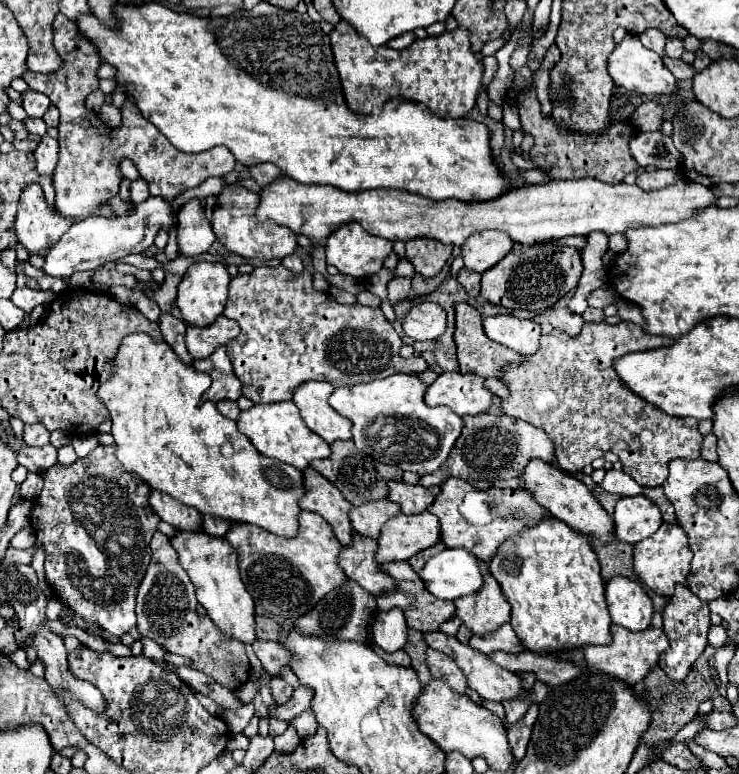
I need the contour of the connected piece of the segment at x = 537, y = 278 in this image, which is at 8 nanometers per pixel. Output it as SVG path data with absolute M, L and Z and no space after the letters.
M551 242L521 246L515 244L513 250L497 262L491 270L487 270L481 278L481 296L497 306L509 310L529 310L541 312L553 306L559 298L577 288L579 276L583 272L581 252L569 246L557 246Z

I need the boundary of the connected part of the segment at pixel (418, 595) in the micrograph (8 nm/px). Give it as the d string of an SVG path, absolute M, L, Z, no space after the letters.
M385 562L381 564L381 572L391 576L395 580L395 592L385 592L377 596L377 608L379 610L391 610L391 608L401 608L407 620L407 626L419 632L433 632L441 622L447 622L449 618L455 616L455 604L451 600L439 600L433 594L429 594L417 576L413 568L407 562Z

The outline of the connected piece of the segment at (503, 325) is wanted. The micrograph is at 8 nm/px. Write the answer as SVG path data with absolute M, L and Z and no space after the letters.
M497 314L483 318L485 334L503 346L509 346L517 354L535 354L539 346L541 328L533 320L517 318L513 314Z

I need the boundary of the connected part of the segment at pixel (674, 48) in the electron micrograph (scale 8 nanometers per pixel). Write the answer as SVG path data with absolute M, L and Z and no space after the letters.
M669 38L669 40L667 40L667 46L665 46L665 52L667 52L667 56L671 56L671 58L681 58L681 54L685 52L683 40L679 40L679 38Z

